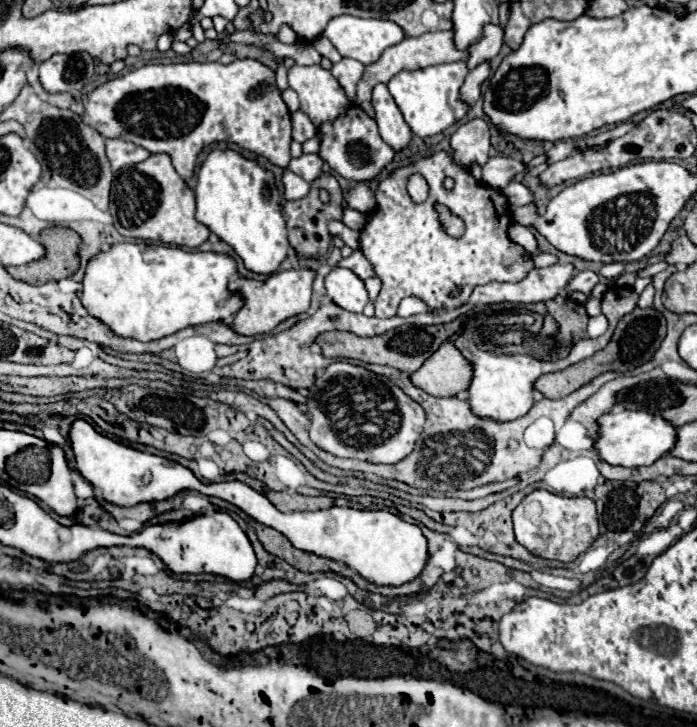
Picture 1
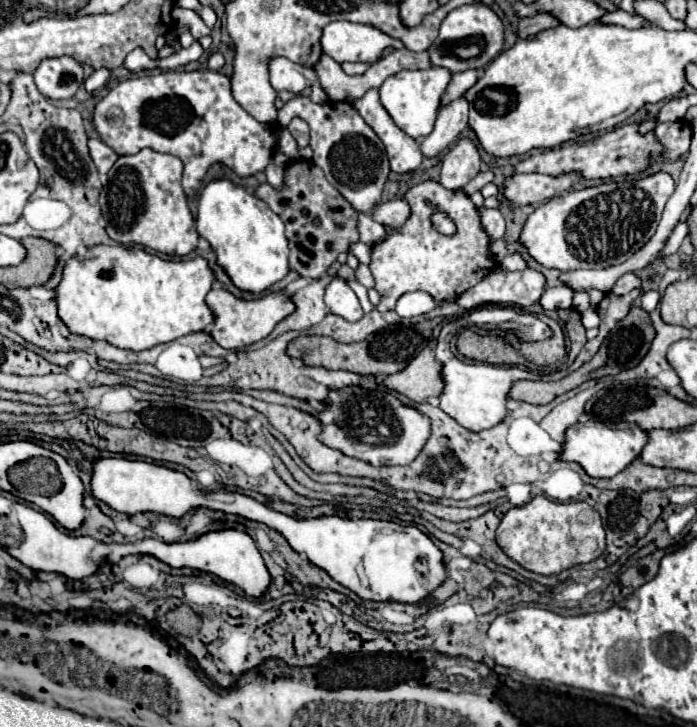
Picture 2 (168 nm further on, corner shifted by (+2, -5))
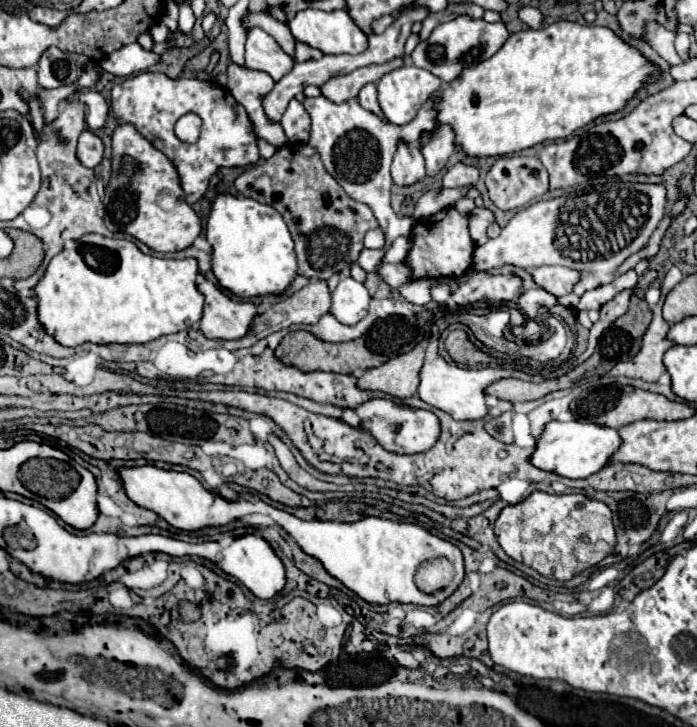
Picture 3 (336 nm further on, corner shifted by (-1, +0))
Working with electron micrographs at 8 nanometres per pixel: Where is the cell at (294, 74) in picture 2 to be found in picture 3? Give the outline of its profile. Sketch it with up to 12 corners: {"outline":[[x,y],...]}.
{"outline":[[259,27],[247,31],[245,67],[279,81],[295,59]]}

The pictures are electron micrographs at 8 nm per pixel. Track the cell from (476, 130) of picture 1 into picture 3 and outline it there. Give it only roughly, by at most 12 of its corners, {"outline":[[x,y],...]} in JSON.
{"outline":[[455,163],[443,175],[443,187],[475,185],[479,169]]}

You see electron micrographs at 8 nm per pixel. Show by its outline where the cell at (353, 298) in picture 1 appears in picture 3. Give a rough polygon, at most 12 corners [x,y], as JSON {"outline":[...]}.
{"outline":[[353,277],[331,293],[331,313],[355,325],[369,309],[369,293]]}

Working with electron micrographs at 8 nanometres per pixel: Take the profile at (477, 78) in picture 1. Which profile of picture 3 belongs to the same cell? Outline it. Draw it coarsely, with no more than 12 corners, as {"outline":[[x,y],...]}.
{"outline":[[437,125],[421,145],[427,175],[437,175],[455,151],[453,127]]}

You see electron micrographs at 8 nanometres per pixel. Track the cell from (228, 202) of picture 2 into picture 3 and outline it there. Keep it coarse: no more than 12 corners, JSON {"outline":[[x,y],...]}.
{"outline":[[219,193],[205,237],[213,273],[239,297],[297,275],[283,217]]}

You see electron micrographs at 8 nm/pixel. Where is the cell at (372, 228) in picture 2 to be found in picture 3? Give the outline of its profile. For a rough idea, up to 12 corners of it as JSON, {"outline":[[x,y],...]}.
{"outline":[[371,229],[365,235],[367,249],[383,249],[385,235],[381,229]]}

